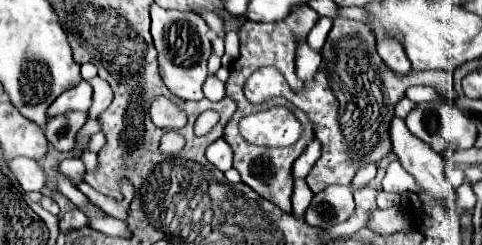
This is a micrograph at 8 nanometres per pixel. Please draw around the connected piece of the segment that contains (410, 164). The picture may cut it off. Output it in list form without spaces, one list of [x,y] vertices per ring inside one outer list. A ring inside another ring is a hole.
[[[394,116],[390,124],[390,140],[392,152],[398,156],[402,168],[416,178],[416,182],[428,192],[428,198],[452,206],[456,202],[456,190],[450,188],[444,178],[444,158],[426,142],[418,140],[398,116]]]

